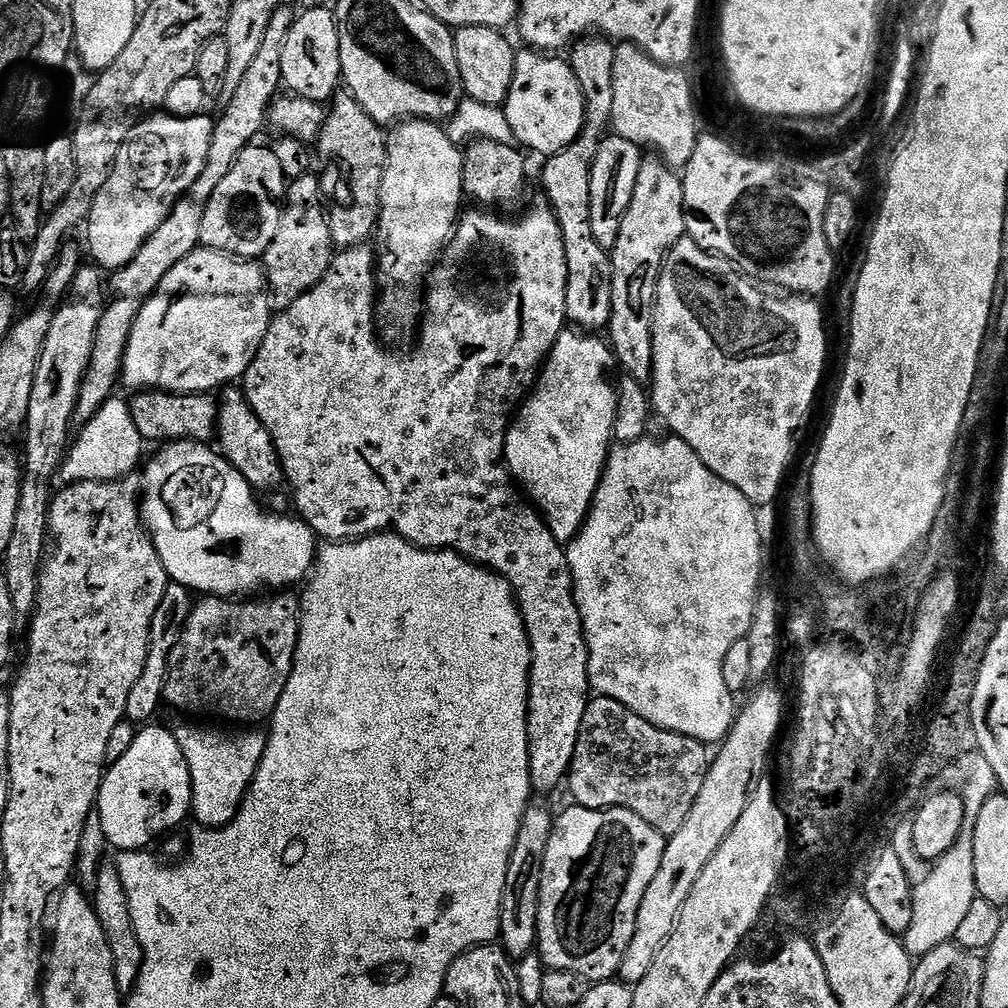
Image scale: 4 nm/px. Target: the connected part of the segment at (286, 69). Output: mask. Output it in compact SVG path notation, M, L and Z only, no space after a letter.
M331 7L309 8L293 19L286 47L282 49L283 87L293 96L323 105L331 101L342 84L340 75L340 35Z

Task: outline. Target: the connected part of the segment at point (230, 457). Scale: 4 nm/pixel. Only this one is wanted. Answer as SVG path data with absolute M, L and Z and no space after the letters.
M236 386L225 387L223 391L219 393L218 400L220 405L218 408L218 415L216 418L216 427L218 429L218 441L220 440L220 445L218 445L218 451L220 455L223 456L225 460L227 460L228 464L234 470L238 470L238 474L242 474L242 478L246 478L246 482L257 493L263 494L263 492L268 492L268 491L269 491L268 493L271 493L273 490L276 490L276 489L271 490L271 488L276 488L279 486L279 484L283 485L285 483L284 467L282 467L280 464L280 456L276 452L276 443L270 438L270 430L266 430L266 426L262 426L262 422L258 418L258 414L254 414L254 410L250 406L250 402L246 399L246 397L244 397L244 393L243 391L241 391L239 387Z

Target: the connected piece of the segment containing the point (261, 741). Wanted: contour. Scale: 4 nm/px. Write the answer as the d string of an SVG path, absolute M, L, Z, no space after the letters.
M184 722L174 735L186 758L192 783L192 811L196 824L202 828L225 828L234 819L248 787L260 769L264 751L268 745L267 735L260 730L232 730L215 732L212 728L195 728L195 723Z

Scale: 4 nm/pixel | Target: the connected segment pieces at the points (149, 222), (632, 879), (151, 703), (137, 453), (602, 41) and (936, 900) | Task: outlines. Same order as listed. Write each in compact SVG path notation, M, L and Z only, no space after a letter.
M153 114L137 124L136 129L128 136L128 141L122 146L118 158L112 167L106 186L94 198L94 206L88 215L86 233L88 232L88 248L101 269L114 273L124 268L136 257L138 250L162 226L162 222L172 213L177 200L198 182L198 174L206 166L206 158L210 154L210 138L212 137L213 117L199 114L183 118L171 114Z
M571 806L555 817L550 842L542 862L542 886L538 906L538 953L545 969L573 972L589 982L608 982L619 973L622 958L634 942L638 910L654 874L662 866L666 838L638 814L625 808Z
M168 583L166 594L162 594L162 603L158 605L158 610L154 613L154 622L150 626L150 650L146 654L146 666L142 666L142 675L134 685L134 690L130 690L130 698L126 701L126 719L130 723L137 726L147 725L151 721L148 719L162 708L170 650L174 650L180 631L184 629L190 618L193 603L193 593L189 592L186 586Z
M113 396L98 410L94 418L81 427L80 434L71 443L61 464L58 478L65 485L82 481L121 480L131 475L140 462L146 441L138 433L131 414L131 405Z
M599 35L580 38L571 45L570 63L578 78L578 86L584 99L584 129L570 146L547 157L544 163L544 192L552 213L562 226L562 242L566 246L567 319L577 329L589 334L607 329L612 317L612 257L609 249L598 246L594 229L590 226L590 174L598 146L609 131L614 110L614 54L616 44Z
M979 750L957 753L949 766L943 768L936 784L941 791L955 792L962 797L965 806L964 829L951 850L935 861L929 876L912 893L914 918L910 922L910 930L902 939L904 949L913 958L923 958L938 946L955 941L959 924L966 919L970 906L978 898L974 882L974 826L984 803L999 793L997 775Z

